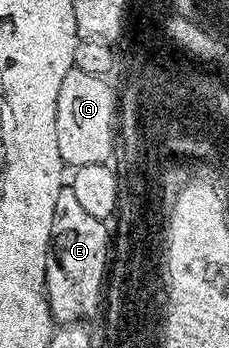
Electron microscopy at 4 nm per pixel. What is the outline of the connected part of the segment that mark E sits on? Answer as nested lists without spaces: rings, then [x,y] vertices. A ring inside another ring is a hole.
[[[70,187],[58,191],[58,203],[54,203],[54,223],[52,224],[52,244],[46,267],[46,287],[48,306],[53,322],[80,323],[96,308],[102,305],[102,290],[106,285],[106,274],[110,269],[110,225],[107,220],[94,218],[78,203],[77,196]]]

